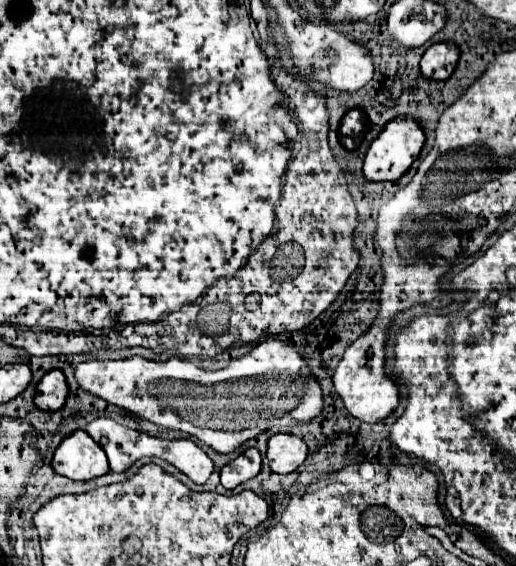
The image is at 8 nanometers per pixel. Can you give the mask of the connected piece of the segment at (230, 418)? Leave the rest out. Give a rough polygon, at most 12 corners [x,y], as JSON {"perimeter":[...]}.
{"perimeter":[[288,343],[220,371],[88,359],[104,401],[230,453],[310,421],[322,391]]}

